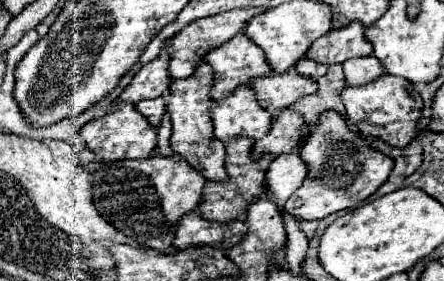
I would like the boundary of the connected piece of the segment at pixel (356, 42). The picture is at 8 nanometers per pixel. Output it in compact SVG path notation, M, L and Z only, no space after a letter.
M353 21L353 25L347 25L345 29L331 29L325 37L319 37L307 57L323 65L333 65L371 53L373 47L365 39L365 27L359 25L359 21Z

